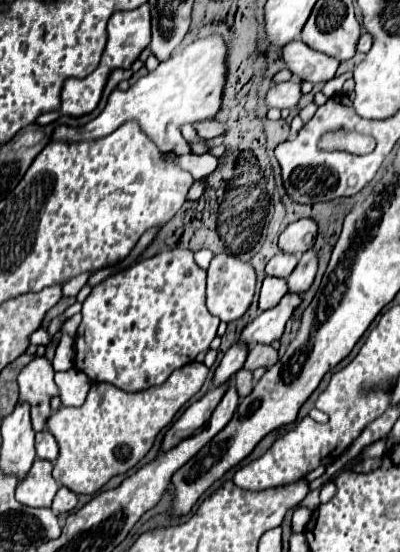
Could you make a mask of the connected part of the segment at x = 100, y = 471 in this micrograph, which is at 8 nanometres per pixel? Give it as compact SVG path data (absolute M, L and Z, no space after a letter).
M191 362L175 370L161 386L151 386L141 392L123 392L107 382L95 382L83 406L61 406L51 412L47 430L51 430L59 444L53 478L75 494L93 494L111 476L131 470L149 452L159 430L163 430L179 408L201 390L207 372L203 362Z

